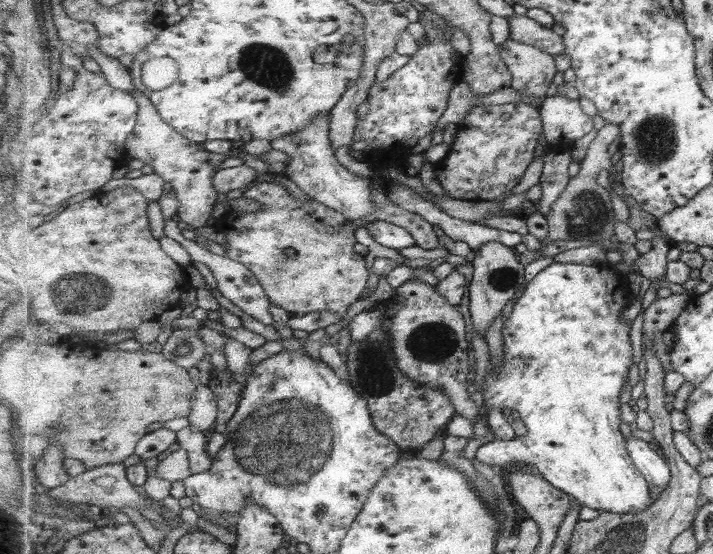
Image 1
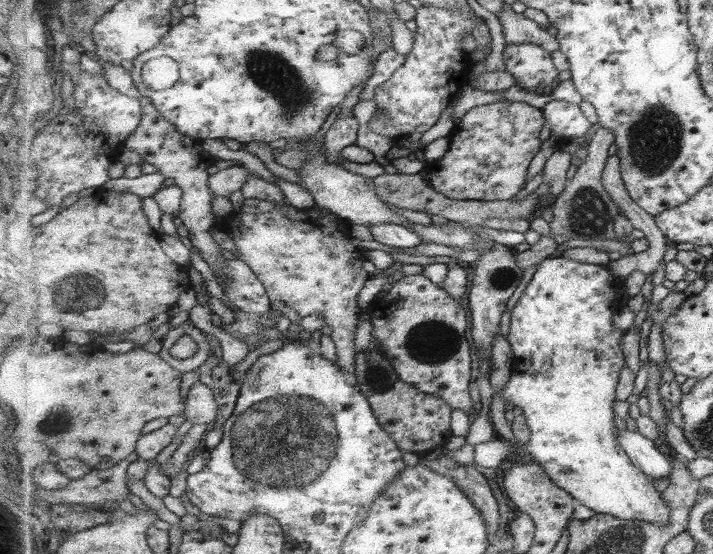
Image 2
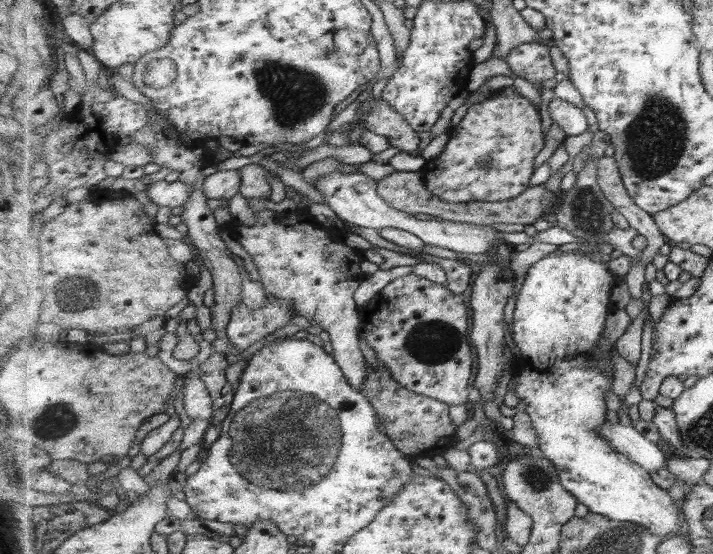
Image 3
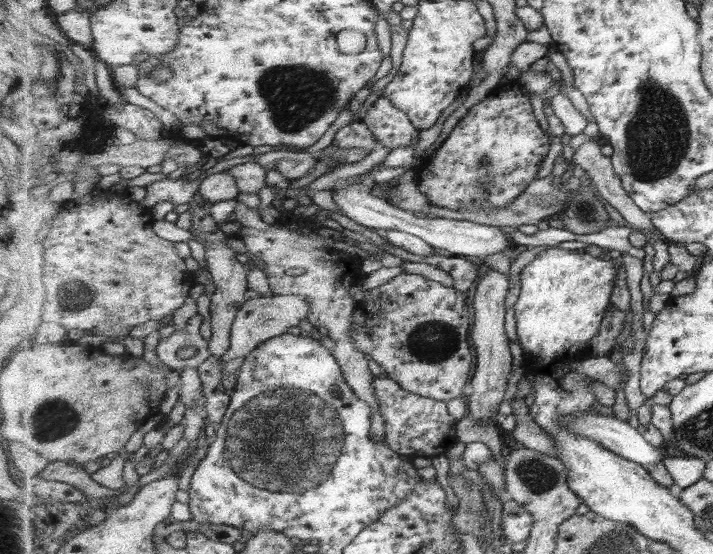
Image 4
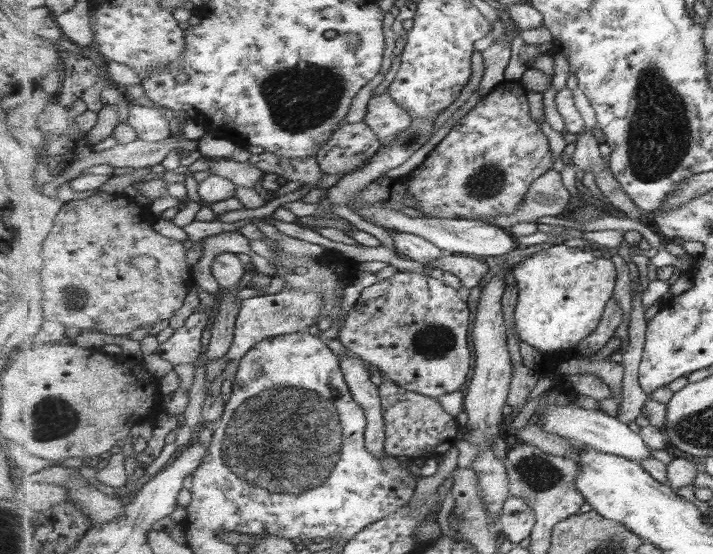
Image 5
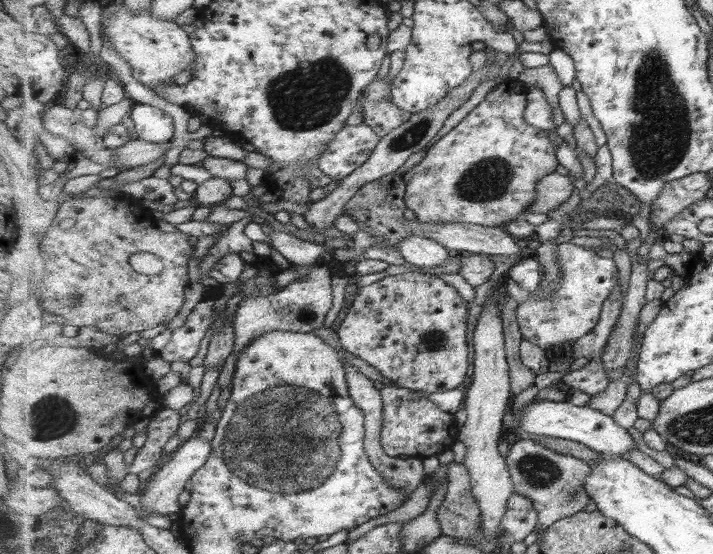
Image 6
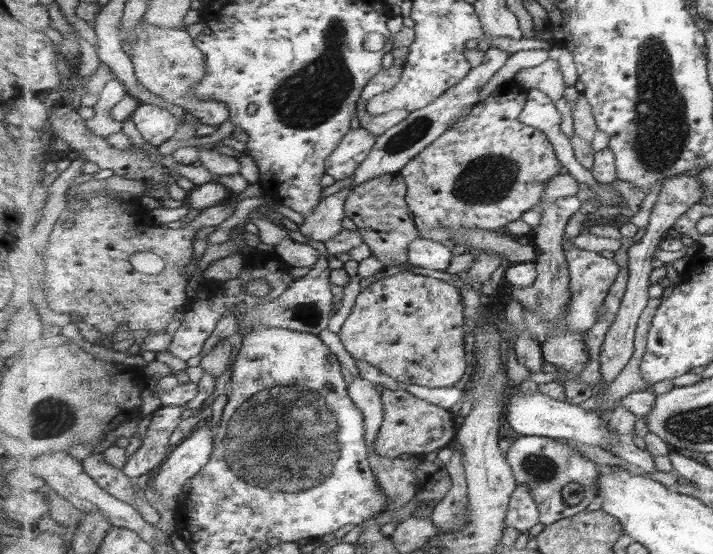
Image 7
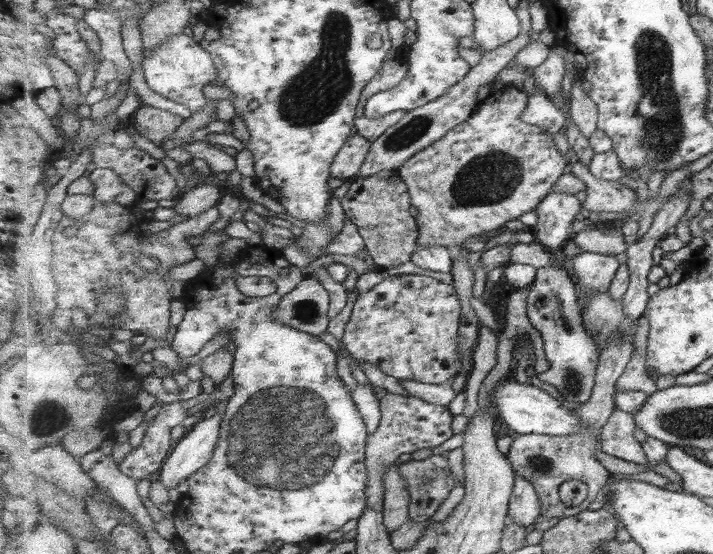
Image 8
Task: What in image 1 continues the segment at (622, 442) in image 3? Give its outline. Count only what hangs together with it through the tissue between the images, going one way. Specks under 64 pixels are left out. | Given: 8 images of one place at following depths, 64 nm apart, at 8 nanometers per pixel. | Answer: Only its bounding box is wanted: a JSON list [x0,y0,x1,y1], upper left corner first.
[627,436,671,491]

